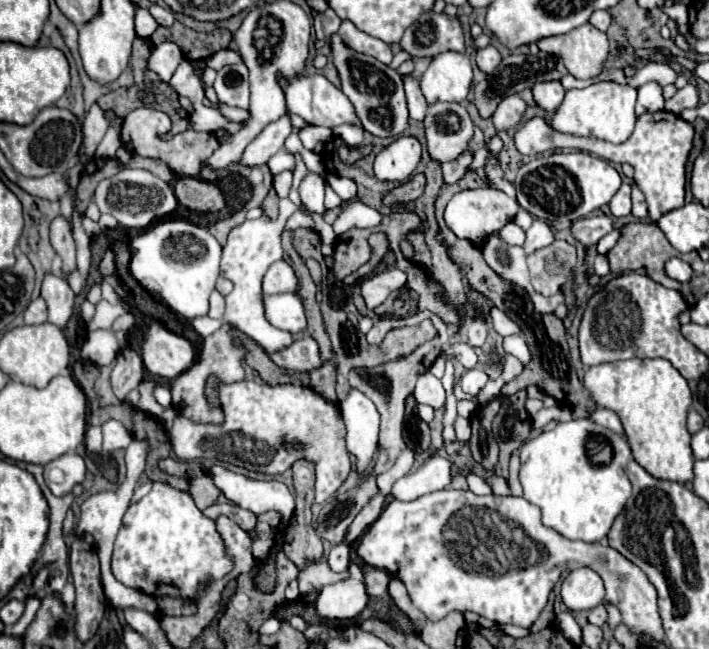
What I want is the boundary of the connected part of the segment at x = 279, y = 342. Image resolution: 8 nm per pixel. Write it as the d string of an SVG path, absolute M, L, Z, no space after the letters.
M282 212L274 222L268 218L258 218L258 220L244 220L242 224L238 224L236 228L230 230L228 234L228 242L224 246L222 252L222 276L228 278L234 284L232 294L226 296L226 312L224 312L224 322L234 324L240 332L244 332L246 336L250 336L252 340L256 340L266 352L274 352L280 350L284 346L288 346L294 338L292 332L284 332L274 328L266 318L264 318L264 308L262 308L262 276L266 274L266 270L284 256L282 244L280 244L280 232L284 230L286 224L286 214Z

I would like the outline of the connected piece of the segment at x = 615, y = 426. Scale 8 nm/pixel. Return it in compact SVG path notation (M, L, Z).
M596 406L596 408L590 412L590 420L594 420L596 424L600 424L600 426L604 426L604 428L616 430L618 434L624 434L624 432L622 432L622 424L620 424L616 412L612 412L612 410L608 410L608 408Z

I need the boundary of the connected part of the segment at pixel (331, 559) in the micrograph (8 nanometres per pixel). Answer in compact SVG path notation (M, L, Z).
M336 544L328 554L328 566L334 572L346 572L348 570L348 546Z

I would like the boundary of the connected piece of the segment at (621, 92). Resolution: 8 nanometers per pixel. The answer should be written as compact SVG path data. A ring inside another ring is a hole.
M614 80L596 82L582 90L578 88L566 90L566 96L562 104L556 108L550 126L558 132L576 136L594 136L612 144L622 144L630 138L634 130L636 122L634 102L636 102L636 88L632 88L630 84L618 84Z

